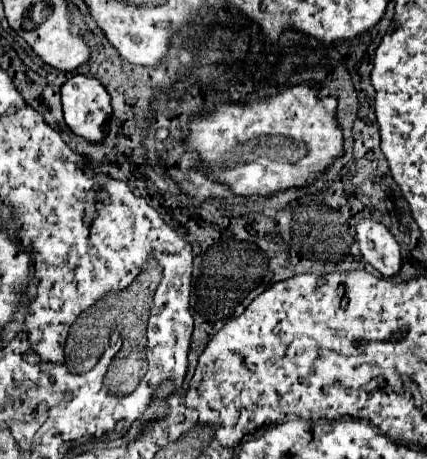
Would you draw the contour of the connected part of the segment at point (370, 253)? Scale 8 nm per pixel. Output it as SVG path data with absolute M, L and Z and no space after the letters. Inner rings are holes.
M361 220L357 224L357 240L363 260L369 262L375 270L379 270L387 278L399 272L401 250L397 240L383 224L375 220Z

